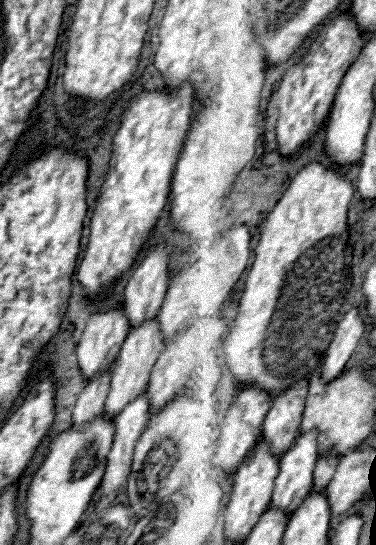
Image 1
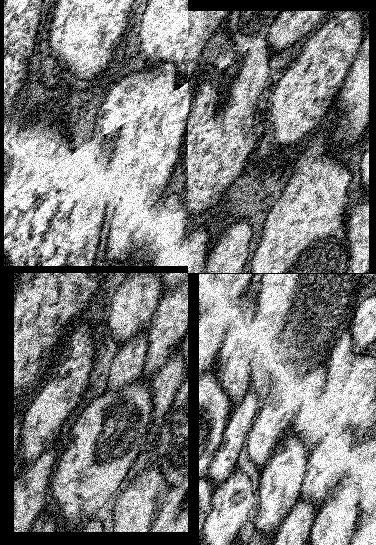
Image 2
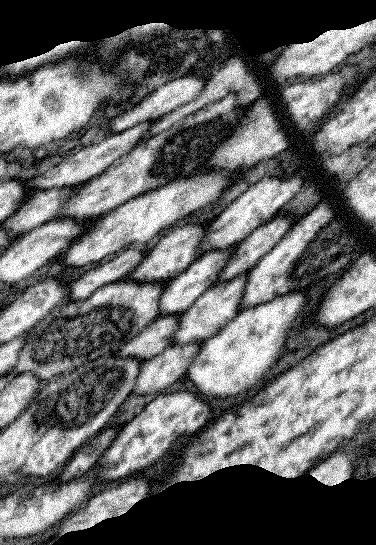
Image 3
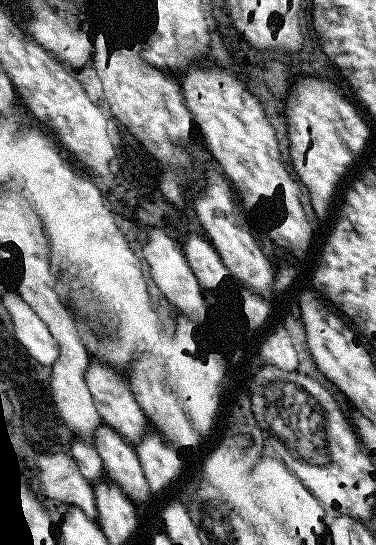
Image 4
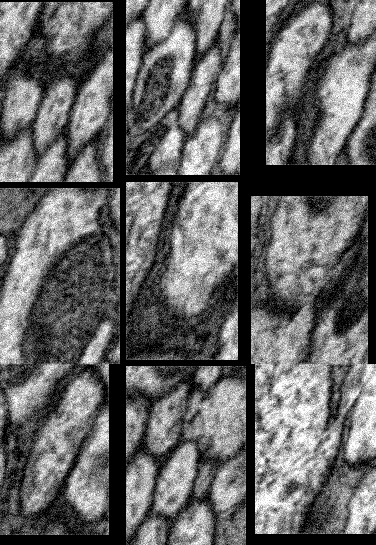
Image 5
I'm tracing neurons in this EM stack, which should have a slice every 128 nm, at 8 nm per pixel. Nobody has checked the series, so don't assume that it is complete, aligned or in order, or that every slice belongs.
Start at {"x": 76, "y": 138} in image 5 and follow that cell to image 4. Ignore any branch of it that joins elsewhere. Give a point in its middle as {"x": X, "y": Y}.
{"x": 169, "y": 267}

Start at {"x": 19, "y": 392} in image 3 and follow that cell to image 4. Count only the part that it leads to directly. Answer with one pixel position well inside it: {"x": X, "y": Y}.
{"x": 284, "y": 497}

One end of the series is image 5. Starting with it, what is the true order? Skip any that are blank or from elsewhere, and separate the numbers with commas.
5, 1, 2, 4, 3

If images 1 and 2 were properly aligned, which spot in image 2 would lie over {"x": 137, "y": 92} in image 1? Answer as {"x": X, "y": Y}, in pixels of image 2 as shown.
{"x": 122, "y": 82}

